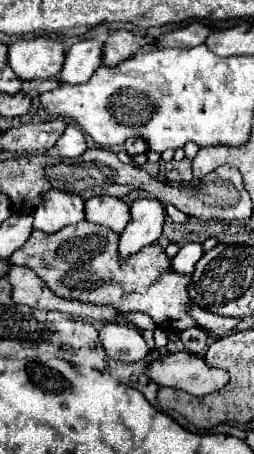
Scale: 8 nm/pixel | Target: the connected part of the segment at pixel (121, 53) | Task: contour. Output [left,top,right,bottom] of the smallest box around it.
[104,30,154,66]

